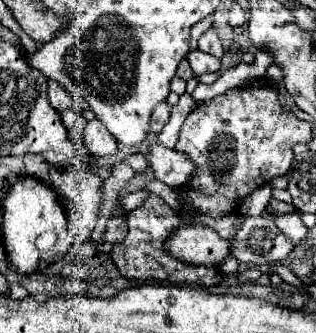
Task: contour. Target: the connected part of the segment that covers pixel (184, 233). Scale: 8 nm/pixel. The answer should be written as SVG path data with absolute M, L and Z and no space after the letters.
M188 225L170 235L168 253L186 263L220 265L230 255L230 243L214 229L204 225Z

